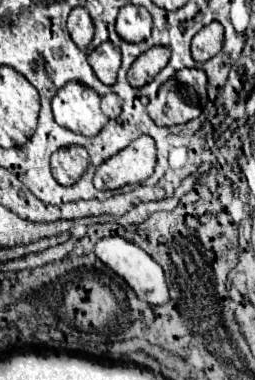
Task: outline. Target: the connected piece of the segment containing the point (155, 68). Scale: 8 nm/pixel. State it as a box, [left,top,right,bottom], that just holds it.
[129,46,171,88]

